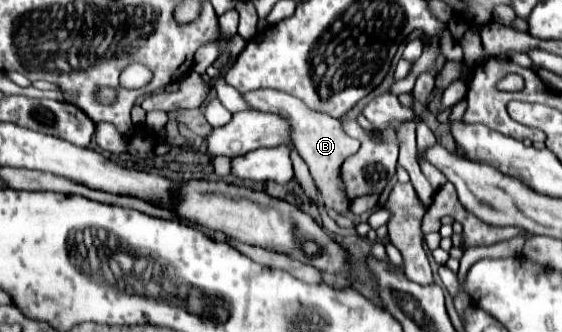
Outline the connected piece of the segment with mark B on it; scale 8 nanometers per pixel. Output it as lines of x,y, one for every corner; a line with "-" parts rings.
271,88
251,90
251,92
243,94
243,100
247,102
249,108
263,110
263,112
275,112
275,114
281,114
283,118
289,118
289,122
293,122
293,144
295,144
299,156
309,166
315,186
323,194
325,206
329,210
335,210
337,214
347,214
351,208
351,200
345,196
345,186
341,182
341,164
345,162
347,156
351,156
359,150
359,146
361,146
359,140
343,134
339,120
335,120
323,112
309,110
299,98
295,98
291,94
283,94
281,90
271,90

